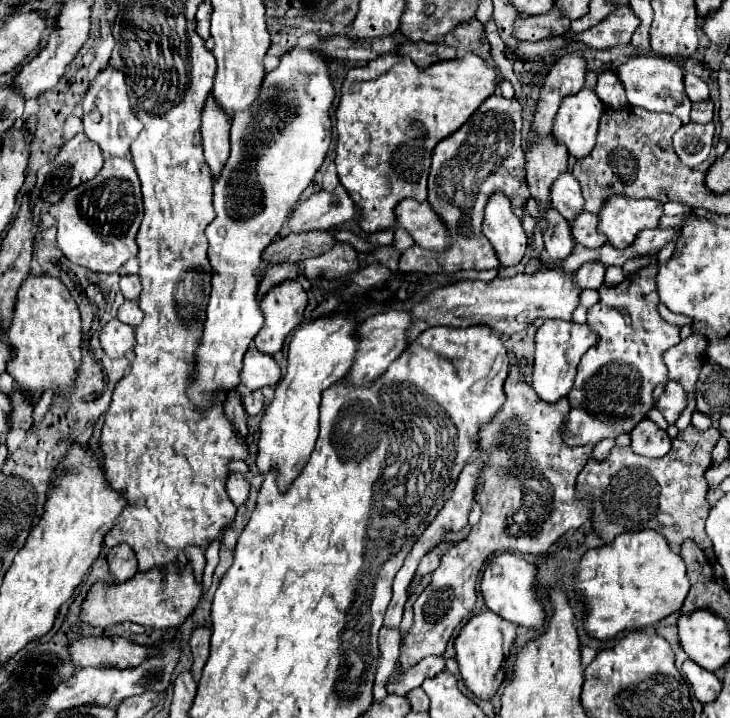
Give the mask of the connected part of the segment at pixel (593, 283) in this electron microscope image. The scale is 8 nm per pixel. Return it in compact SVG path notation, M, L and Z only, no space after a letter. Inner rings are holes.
M600 261L584 263L576 271L576 285L580 289L598 289L604 283L604 275L606 275L606 265L600 265Z

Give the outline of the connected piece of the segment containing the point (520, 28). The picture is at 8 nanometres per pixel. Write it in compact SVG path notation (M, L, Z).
M552 9L544 15L518 17L514 27L516 27L516 37L520 41L540 41L568 33L570 23L564 19L564 15L558 9Z

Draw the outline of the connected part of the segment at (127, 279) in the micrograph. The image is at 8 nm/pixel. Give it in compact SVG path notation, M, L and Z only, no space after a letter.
M124 275L120 279L120 291L124 295L124 299L138 299L142 285L140 285L140 277L138 275Z

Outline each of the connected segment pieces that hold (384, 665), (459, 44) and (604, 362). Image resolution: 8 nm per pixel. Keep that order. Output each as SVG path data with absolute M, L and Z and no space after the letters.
M386 625L380 629L380 635L378 635L380 663L378 663L376 683L374 683L374 699L384 699L388 695L384 685L388 683L388 677L396 667L396 661L400 655L400 641L402 641L400 629L388 629Z
M472 17L472 21L466 21L464 25L458 25L454 31L446 35L446 45L454 47L458 57L464 53L474 53L478 57L484 57L486 61L492 61L490 45L484 35L484 25Z
M656 265L628 275L616 287L602 285L598 291L600 301L588 309L588 325L600 335L600 341L584 353L574 387L568 393L570 413L562 429L562 439L568 447L596 445L606 437L616 439L646 419L654 407L654 387L666 381L668 371L662 355L680 343L680 327L666 323L656 309Z

